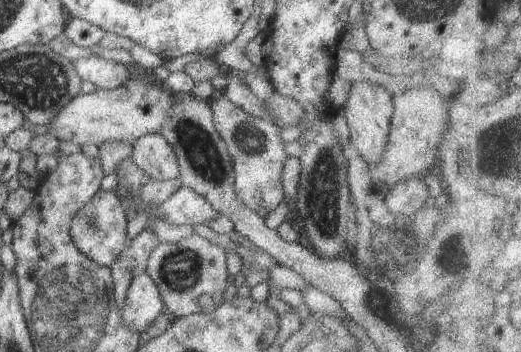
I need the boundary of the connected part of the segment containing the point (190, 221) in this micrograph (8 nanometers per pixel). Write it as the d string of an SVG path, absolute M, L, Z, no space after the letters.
M181 186L172 197L159 206L157 215L169 225L191 227L195 224L208 224L220 214L192 189Z

